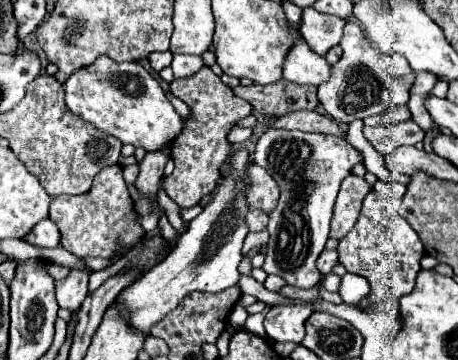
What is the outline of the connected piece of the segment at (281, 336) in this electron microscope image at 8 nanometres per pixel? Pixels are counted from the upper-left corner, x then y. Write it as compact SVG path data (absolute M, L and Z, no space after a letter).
M273 306L265 316L265 332L275 342L299 344L305 336L305 320L311 316L307 306Z

